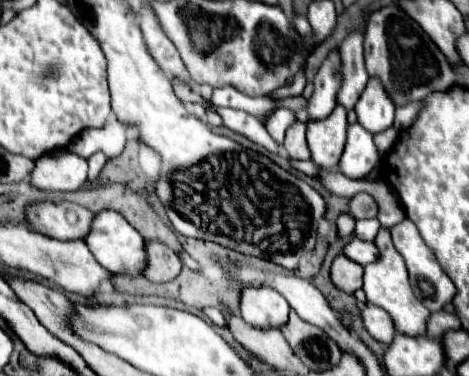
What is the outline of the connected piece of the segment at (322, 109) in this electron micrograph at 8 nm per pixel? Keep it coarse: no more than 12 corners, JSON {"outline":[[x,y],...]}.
{"outline":[[334,50],[314,78],[308,120],[336,108],[340,54]]}

